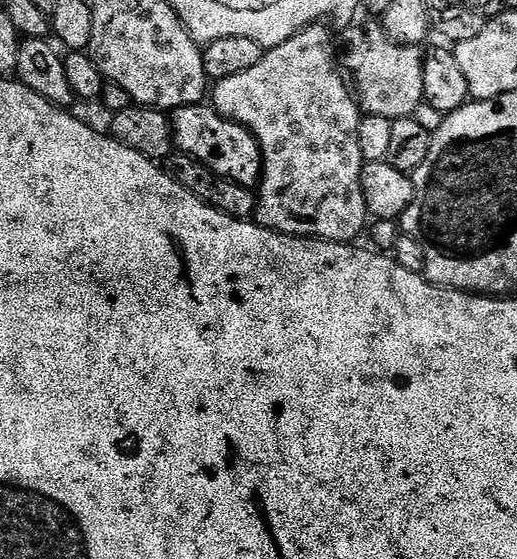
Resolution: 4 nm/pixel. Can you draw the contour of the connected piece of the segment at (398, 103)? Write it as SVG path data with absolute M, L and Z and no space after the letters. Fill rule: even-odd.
M366 19L363 25L351 23L341 30L342 38L337 38L336 45L340 50L340 61L352 82L356 100L366 115L380 115L395 121L401 117L412 117L416 107L424 103L424 53L417 45L401 45L386 34L385 24L376 22L374 19Z

